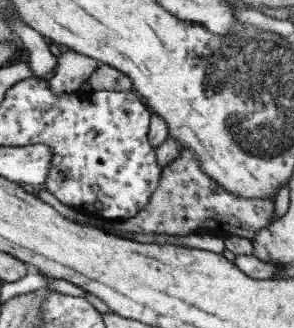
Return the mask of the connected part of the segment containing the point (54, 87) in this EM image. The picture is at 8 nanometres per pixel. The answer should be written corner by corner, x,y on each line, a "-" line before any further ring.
68,48
61,49
56,57
54,75
48,79
47,87
54,94
72,94
80,90
80,84
94,72
99,61
78,54

